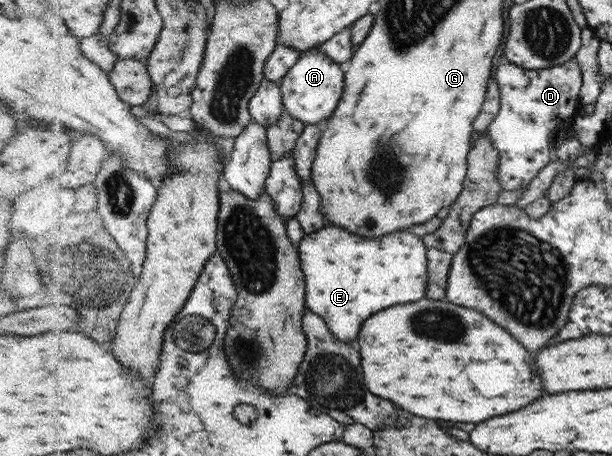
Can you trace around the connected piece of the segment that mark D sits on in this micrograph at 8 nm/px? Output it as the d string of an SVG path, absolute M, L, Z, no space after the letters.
M573 57L561 65L533 70L519 64L505 63L497 67L494 81L500 84L500 107L487 135L499 151L497 181L505 191L527 187L533 178L548 165L551 145L559 133L559 125L571 121L579 105L581 69Z

